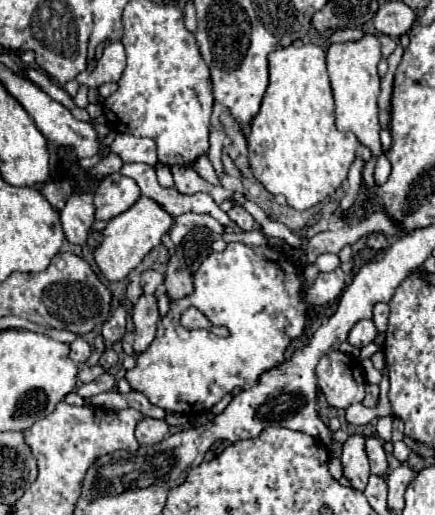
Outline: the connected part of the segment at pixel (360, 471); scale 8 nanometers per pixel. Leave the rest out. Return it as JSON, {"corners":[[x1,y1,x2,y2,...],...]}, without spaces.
{"corners":[[354,433,342,445,344,475,352,481,352,487,358,491,364,491,370,477,368,455,366,455,364,443,366,443,366,437,362,433]]}

